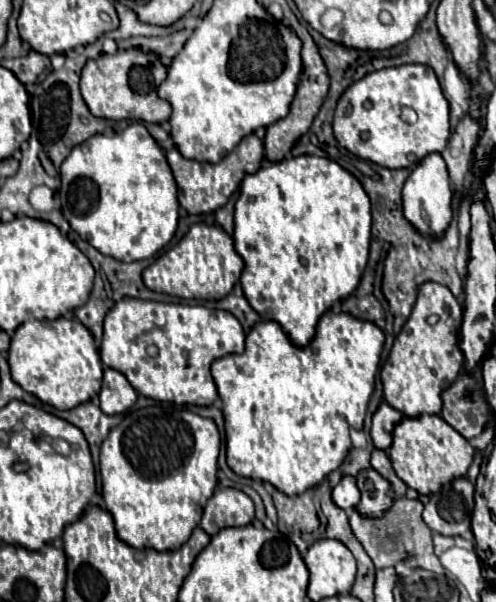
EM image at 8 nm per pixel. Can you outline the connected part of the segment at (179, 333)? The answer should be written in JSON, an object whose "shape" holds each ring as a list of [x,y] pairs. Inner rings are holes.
{"shape":[[[125,298],[105,316],[101,360],[105,366],[125,374],[131,386],[145,398],[211,406],[217,400],[217,388],[209,366],[227,354],[241,354],[243,342],[245,332],[239,320],[225,310]],[[149,344],[159,348],[159,356],[151,358],[147,354]]]}

